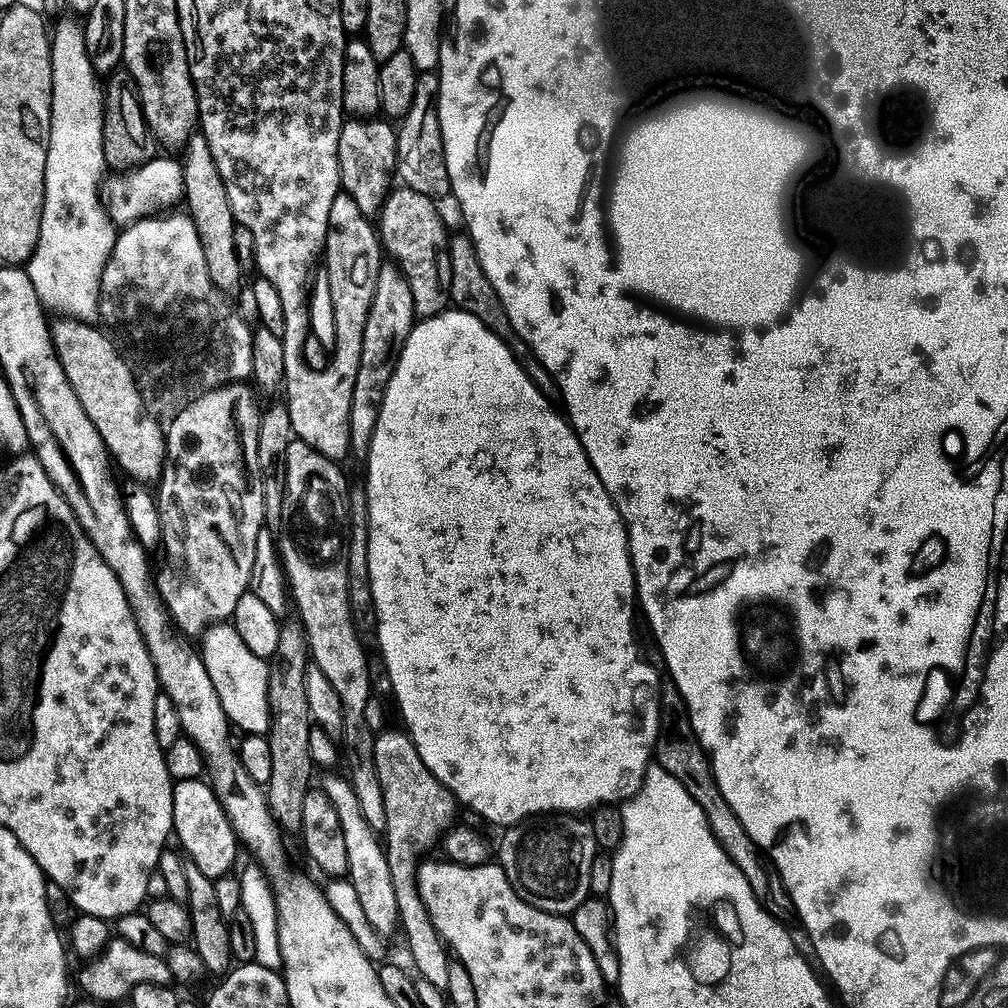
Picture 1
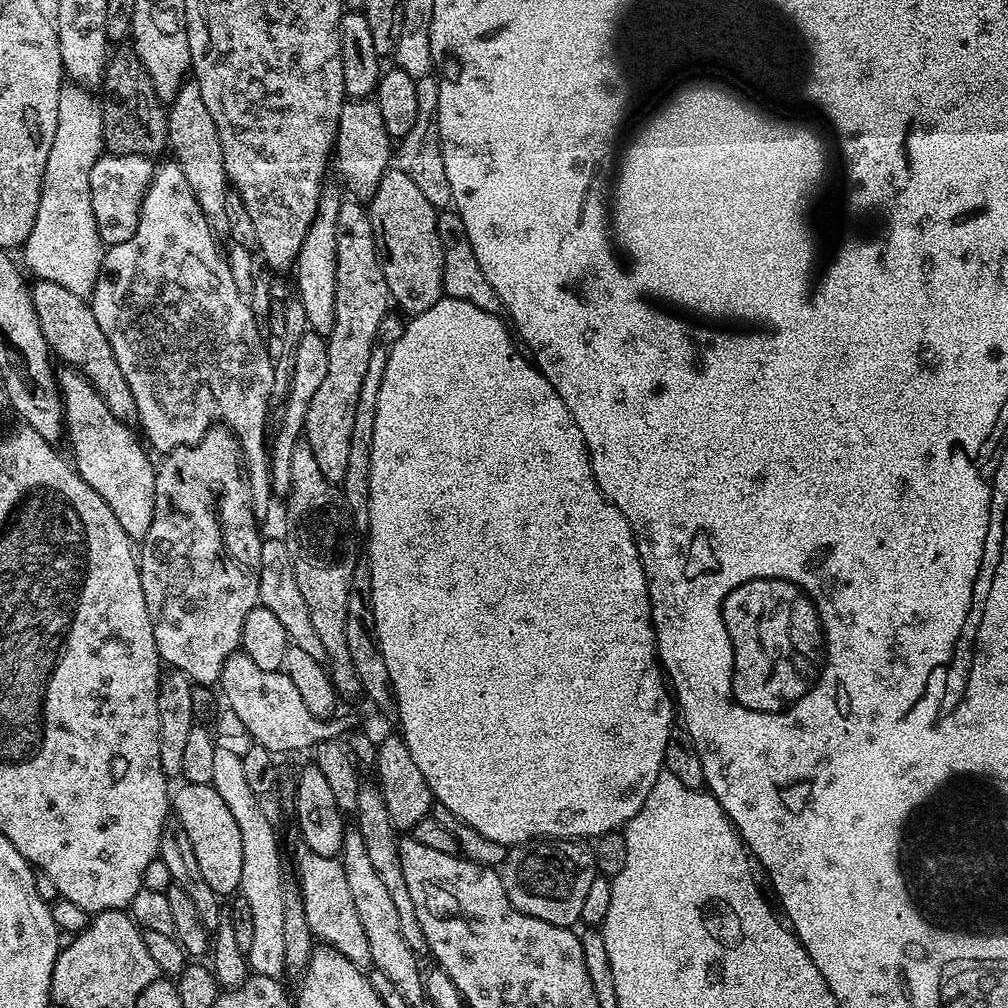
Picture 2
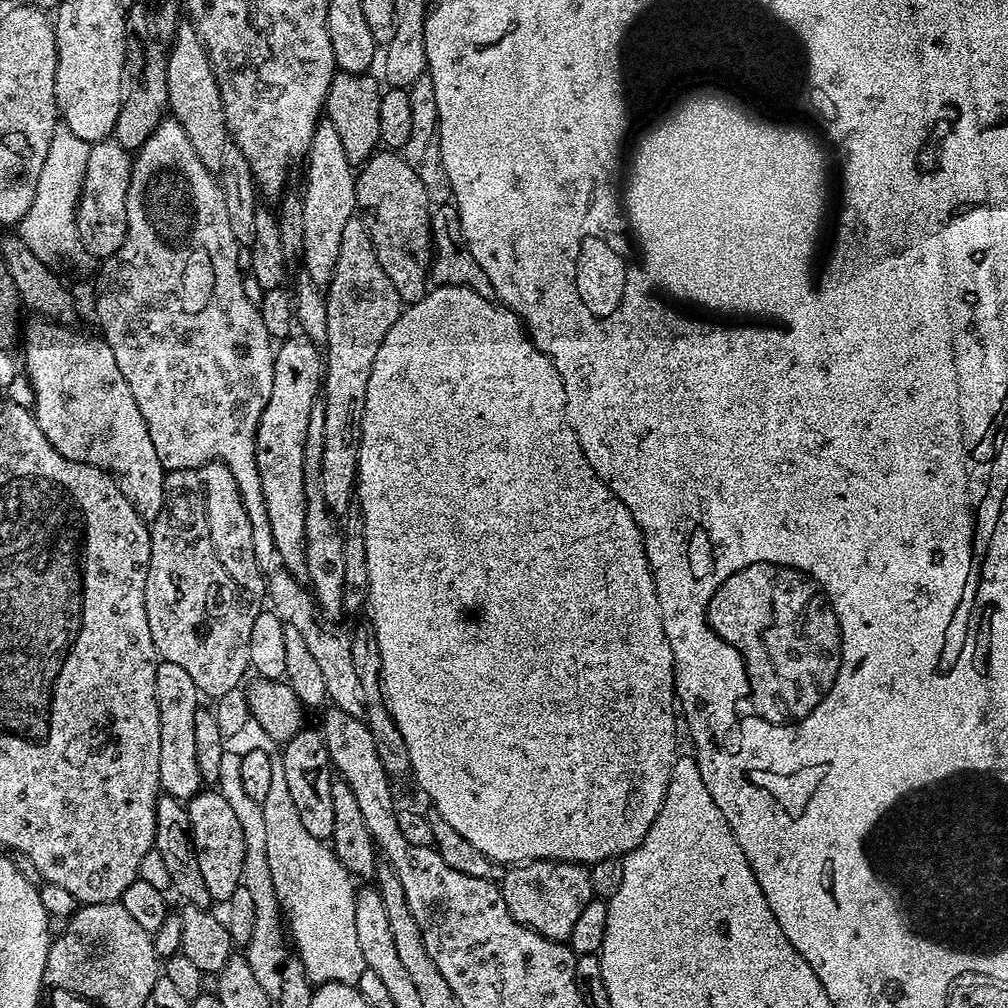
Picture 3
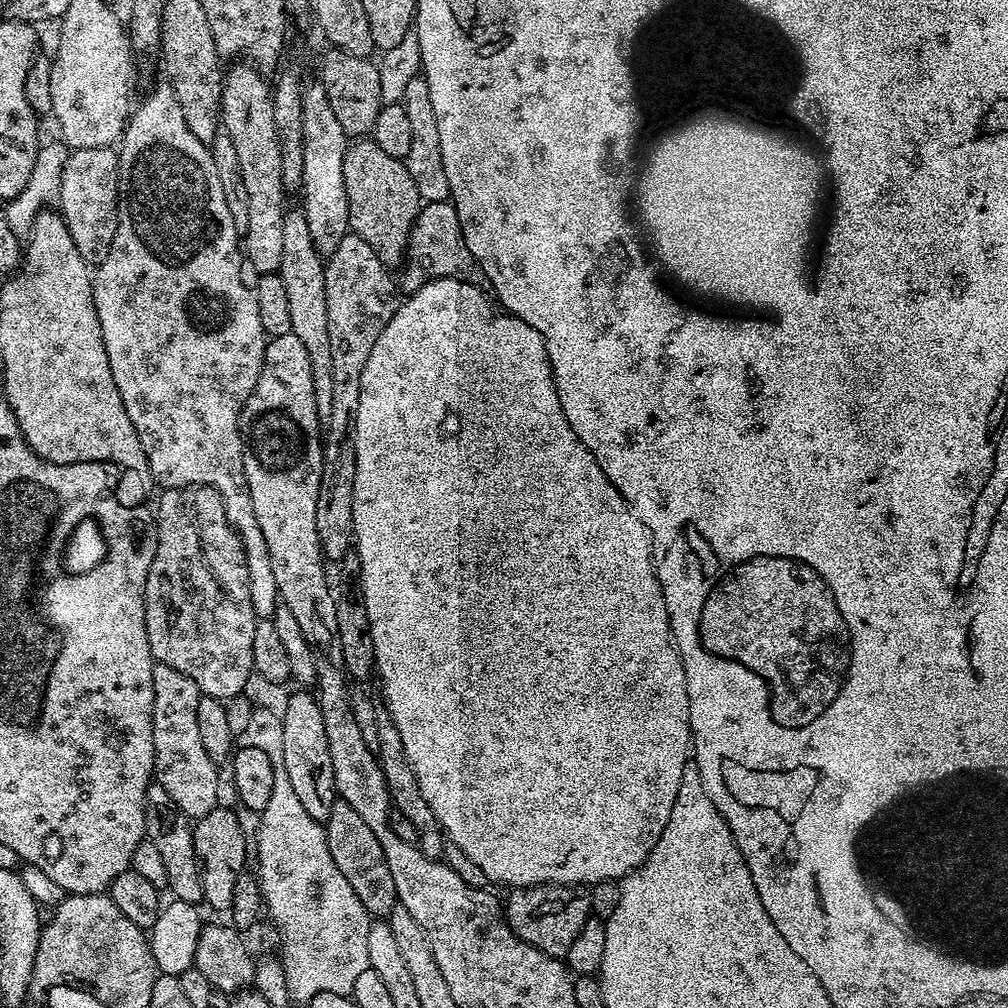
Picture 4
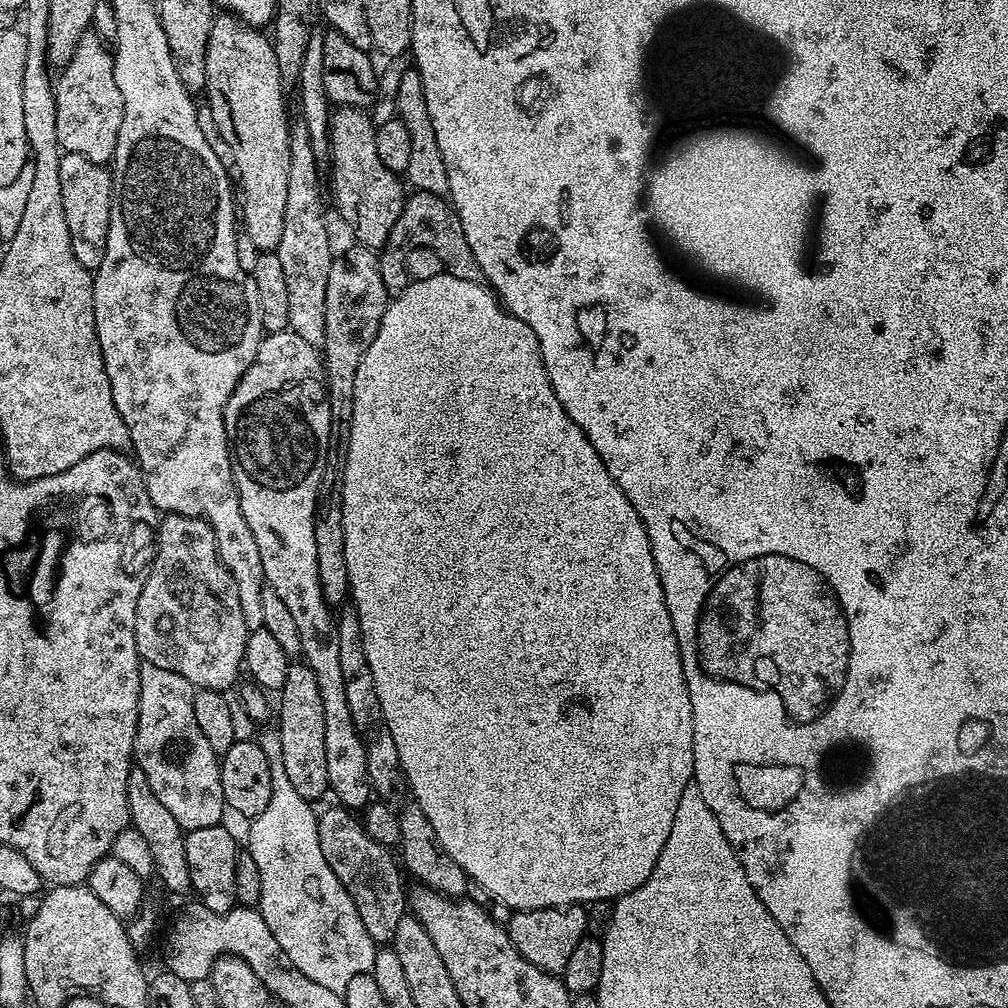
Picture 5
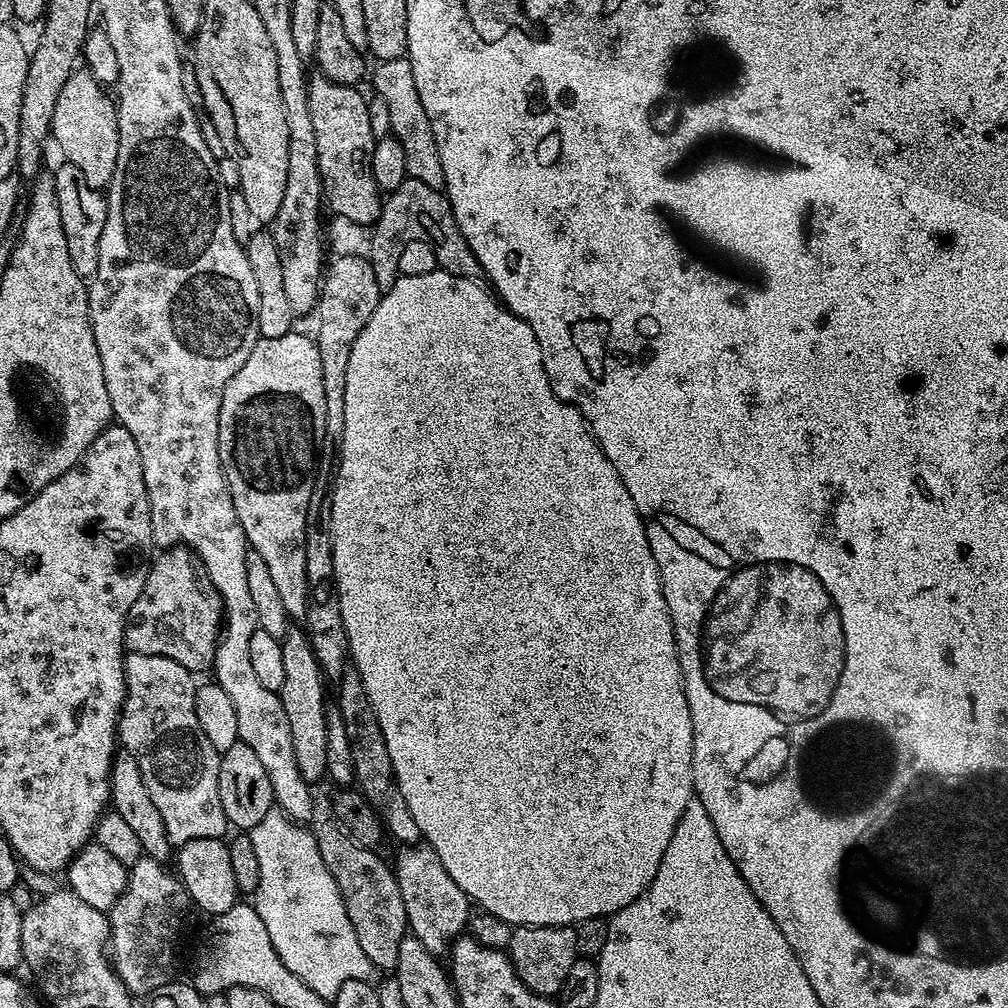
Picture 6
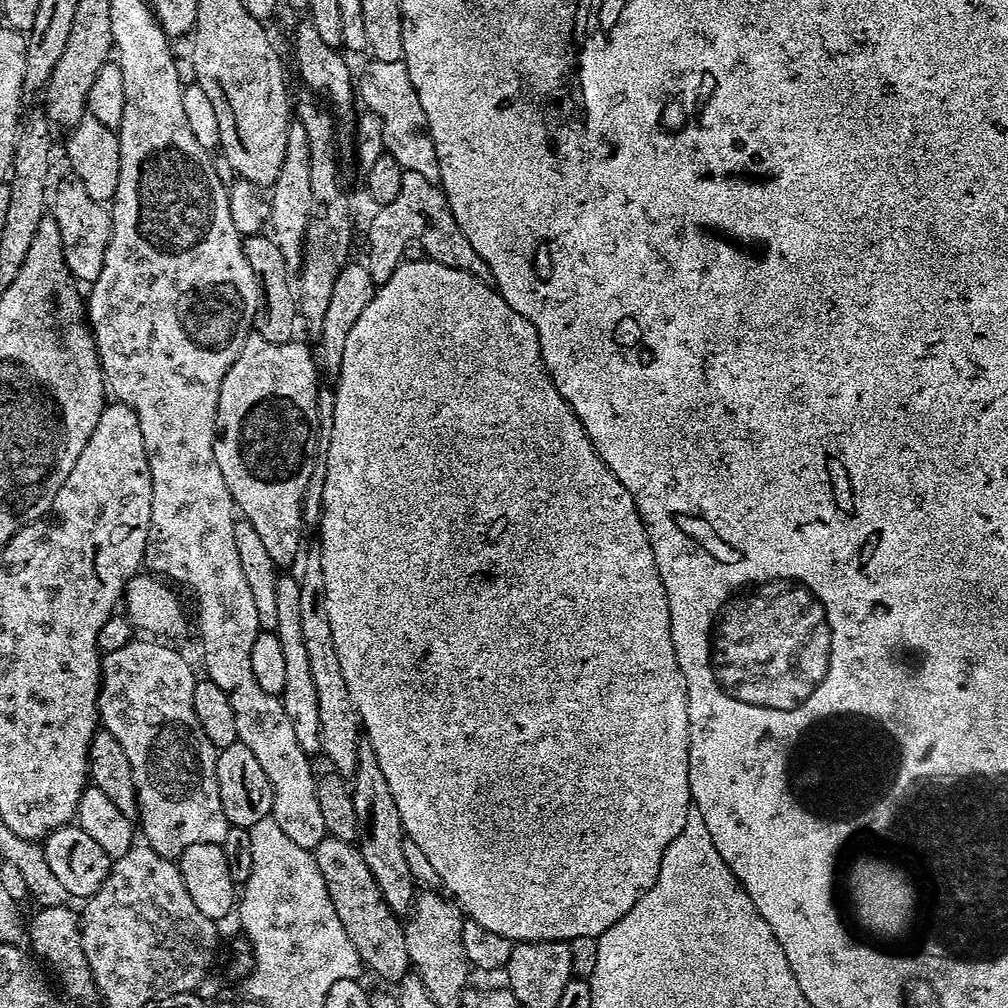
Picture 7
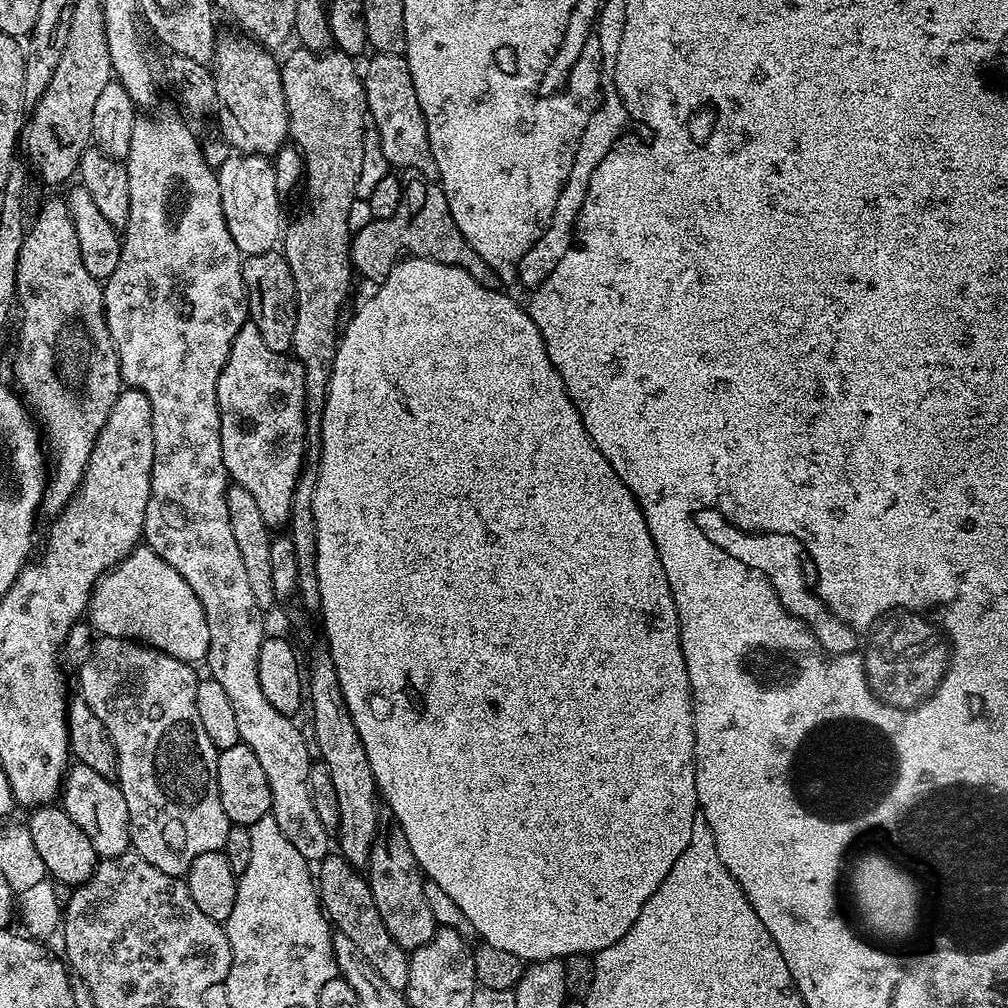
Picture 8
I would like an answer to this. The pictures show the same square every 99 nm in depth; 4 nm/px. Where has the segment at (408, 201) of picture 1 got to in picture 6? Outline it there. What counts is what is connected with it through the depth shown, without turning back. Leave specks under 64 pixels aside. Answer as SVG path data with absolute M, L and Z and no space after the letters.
M316 74L308 82L310 118L314 118L314 135L318 142L318 170L324 183L324 200L337 216L345 216L351 222L371 226L380 216L382 193L372 173L372 155L378 137L370 130L369 97L360 93L359 87L339 84L321 74Z

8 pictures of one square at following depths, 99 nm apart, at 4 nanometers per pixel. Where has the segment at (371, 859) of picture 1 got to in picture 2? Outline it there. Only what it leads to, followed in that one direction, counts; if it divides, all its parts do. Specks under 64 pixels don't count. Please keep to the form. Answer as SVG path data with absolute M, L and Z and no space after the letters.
M354 826L345 827L344 845L339 854L339 859L346 870L346 882L350 886L350 894L354 898L354 906L358 910L358 918L362 921L362 931L366 934L366 943L370 945L371 967L382 970L394 987L413 1006L425 1003L424 978L422 967L418 961L417 953L406 946L406 938L402 938L402 929L398 922L398 909L394 907L394 901L386 886L378 879L378 873L370 863L370 857L366 854L366 845L362 843L362 834Z

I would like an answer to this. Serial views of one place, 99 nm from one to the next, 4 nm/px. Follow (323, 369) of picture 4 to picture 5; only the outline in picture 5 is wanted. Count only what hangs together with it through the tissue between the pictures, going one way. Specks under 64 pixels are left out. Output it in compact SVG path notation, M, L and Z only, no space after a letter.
M302 118L288 125L290 134L290 175L286 193L286 219L282 225L282 242L274 251L282 261L282 275L286 278L286 295L290 297L288 328L298 338L323 349L326 338L326 278L334 257L327 246L325 209L320 206L320 168L318 157L311 149L309 130Z

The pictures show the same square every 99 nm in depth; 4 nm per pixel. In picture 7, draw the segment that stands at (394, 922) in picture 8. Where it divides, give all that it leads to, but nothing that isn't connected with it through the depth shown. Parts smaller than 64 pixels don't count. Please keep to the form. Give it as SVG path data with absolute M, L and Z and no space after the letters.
M364 742L358 750L358 762L356 763L356 773L350 777L350 783L352 786L352 797L354 798L354 814L358 814L358 822L360 823L360 839L358 841L358 847L362 858L366 858L366 866L370 866L370 874L374 874L374 882L378 882L378 890L382 890L382 898L386 898L386 906L390 906L390 910L397 914L411 913L412 905L416 903L416 897L418 895L418 885L413 880L410 874L410 865L406 863L406 857L402 850L402 842L405 840L404 827L402 826L402 818L398 814L398 805L394 802L394 794L390 794L390 782L386 782L386 774L382 774L382 766L378 766L378 758L374 754L372 745Z

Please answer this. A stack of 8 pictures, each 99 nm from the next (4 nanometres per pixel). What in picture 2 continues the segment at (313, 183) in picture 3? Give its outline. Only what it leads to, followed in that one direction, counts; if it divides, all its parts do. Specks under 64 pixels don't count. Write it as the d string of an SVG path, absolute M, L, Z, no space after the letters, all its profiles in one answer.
M337 185L334 186L324 186L319 196L314 221L311 222L294 261L295 291L304 305L309 329L323 336L327 336L333 330L334 298L337 290L337 222L338 210L343 204L343 199L342 195L340 196L341 189Z

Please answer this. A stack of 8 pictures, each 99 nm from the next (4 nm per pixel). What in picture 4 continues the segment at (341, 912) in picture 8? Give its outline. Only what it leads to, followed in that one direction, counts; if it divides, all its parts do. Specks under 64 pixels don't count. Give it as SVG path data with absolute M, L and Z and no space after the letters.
M339 798L334 802L323 825L326 846L330 846L330 858L334 858L334 866L342 870L346 882L354 886L354 894L358 894L358 902L362 902L369 917L387 918L398 901L394 890L394 878L390 878L390 866L386 866L386 854L382 854L382 846L378 846L378 838L374 838L374 830L370 830L370 826L362 822L362 817L345 800Z

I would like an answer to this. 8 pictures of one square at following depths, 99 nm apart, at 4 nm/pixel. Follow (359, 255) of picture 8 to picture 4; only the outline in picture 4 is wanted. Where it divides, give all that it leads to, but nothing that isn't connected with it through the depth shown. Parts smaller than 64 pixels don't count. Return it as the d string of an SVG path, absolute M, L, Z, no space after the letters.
M448 200L427 202L421 207L412 227L410 256L429 272L427 274L429 277L441 280L466 280L481 290L489 287L484 272L476 265L476 259L466 246L462 226L458 222L456 205Z

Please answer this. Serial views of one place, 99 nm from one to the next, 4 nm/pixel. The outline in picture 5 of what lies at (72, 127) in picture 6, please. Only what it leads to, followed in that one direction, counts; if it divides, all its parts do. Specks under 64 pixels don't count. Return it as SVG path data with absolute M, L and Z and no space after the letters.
M85 34L76 43L74 58L66 67L59 69L54 80L56 90L56 117L58 118L58 143L64 152L82 154L82 158L90 158L90 162L107 165L111 161L114 150L118 146L118 130L122 126L124 103L122 94L114 82L112 69L113 53L106 49L105 41L95 34Z

